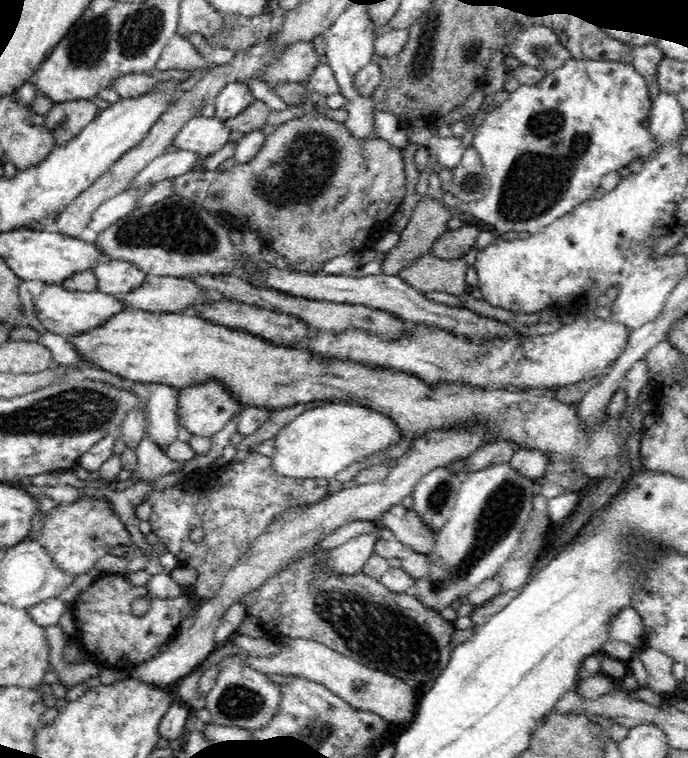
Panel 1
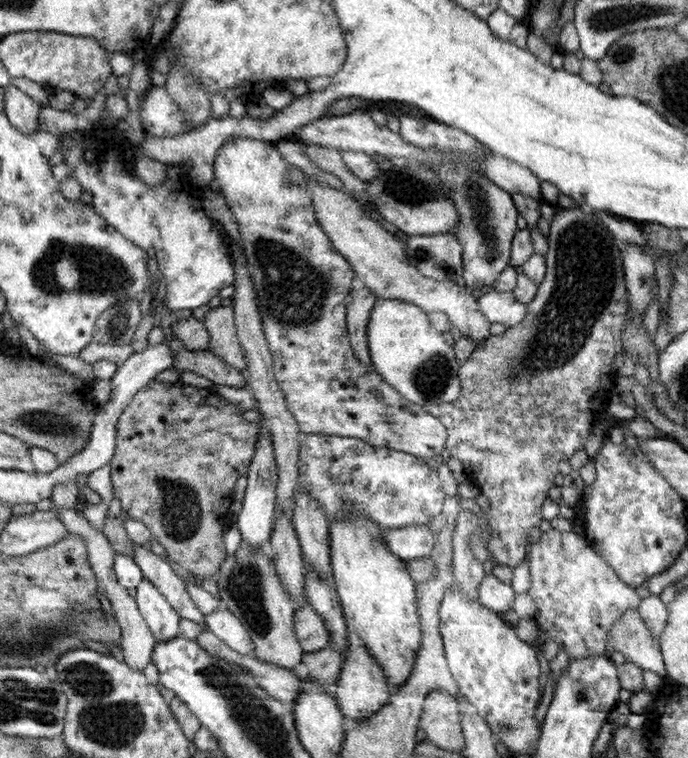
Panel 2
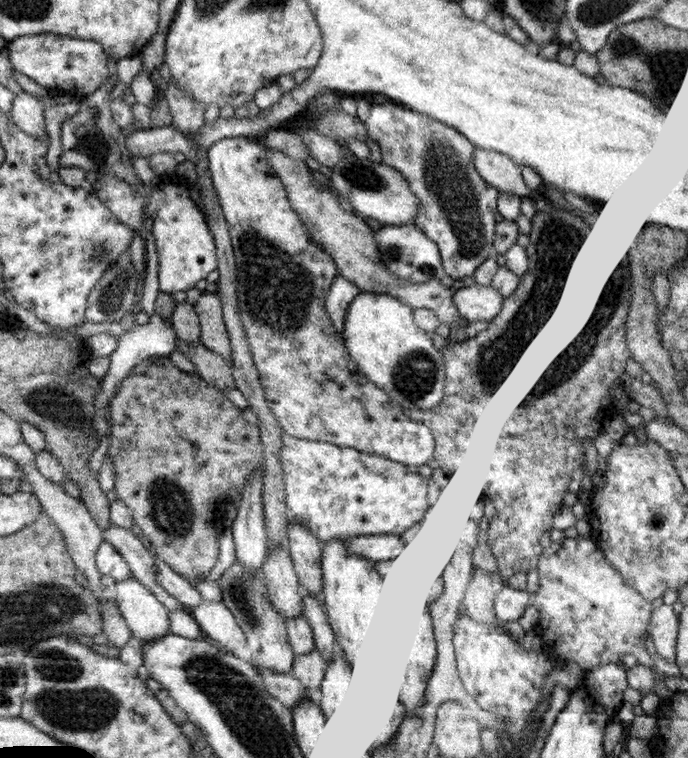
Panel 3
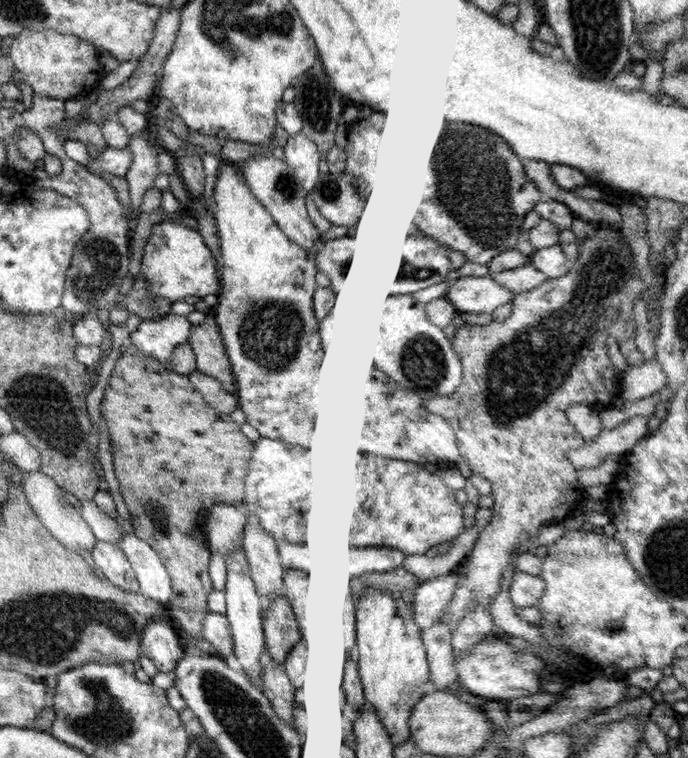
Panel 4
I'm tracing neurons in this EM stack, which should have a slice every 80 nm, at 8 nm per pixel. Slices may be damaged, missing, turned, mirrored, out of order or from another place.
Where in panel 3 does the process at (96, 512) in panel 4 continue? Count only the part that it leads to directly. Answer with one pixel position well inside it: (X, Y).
(142, 561)

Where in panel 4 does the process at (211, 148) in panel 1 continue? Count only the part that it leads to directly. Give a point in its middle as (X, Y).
(162, 644)

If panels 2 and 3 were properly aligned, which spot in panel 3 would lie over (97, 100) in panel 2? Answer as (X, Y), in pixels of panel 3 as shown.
(101, 99)

